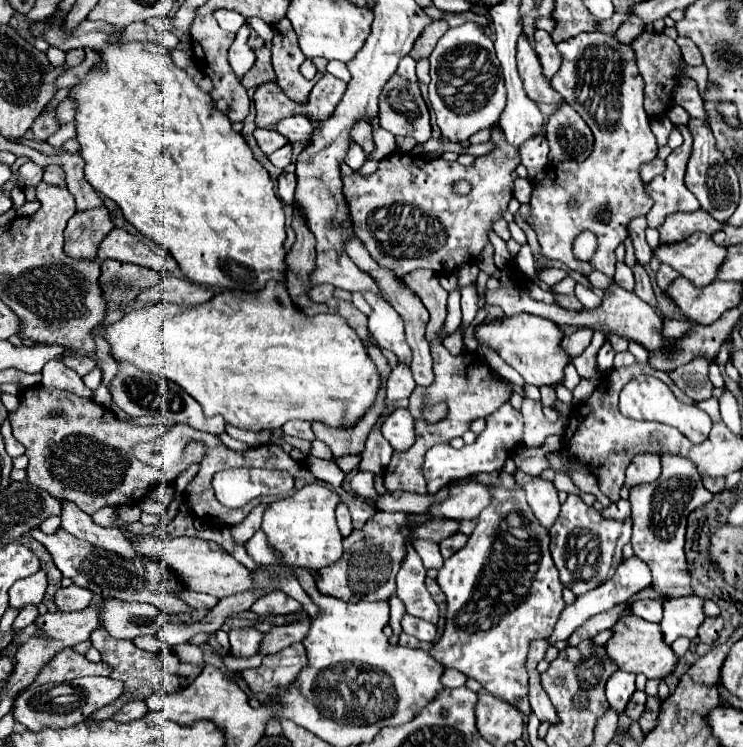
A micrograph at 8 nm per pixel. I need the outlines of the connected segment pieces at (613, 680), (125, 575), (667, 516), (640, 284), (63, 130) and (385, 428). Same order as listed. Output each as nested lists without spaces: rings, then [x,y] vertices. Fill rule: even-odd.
[[[616,671],[616,673],[608,679],[608,683],[606,683],[606,697],[608,697],[608,703],[610,703],[610,707],[614,707],[618,713],[624,711],[624,707],[626,707],[630,695],[636,691],[634,679],[636,679],[634,673]]]
[[[36,527],[30,533],[30,537],[40,541],[50,551],[50,555],[52,555],[56,567],[62,571],[62,575],[70,577],[74,581],[74,585],[78,585],[78,587],[90,589],[90,591],[94,591],[98,595],[104,595],[104,597],[110,595],[110,597],[116,597],[116,599],[122,599],[122,601],[152,603],[168,615],[190,611],[190,607],[184,605],[184,601],[180,601],[176,597],[176,593],[182,589],[182,585],[176,579],[176,575],[164,563],[146,561],[146,565],[144,565],[142,557],[136,557],[134,561],[124,561],[116,553],[110,553],[106,549],[100,549],[100,547],[94,547],[86,541],[76,539],[74,535],[70,535],[62,527],[52,535],[46,535],[42,529]],[[144,567],[146,567],[146,581],[144,581]]]
[[[664,455],[662,473],[654,483],[638,485],[630,489],[632,503],[632,547],[636,557],[640,557],[652,571],[652,587],[664,599],[680,599],[694,595],[692,575],[688,571],[684,555],[684,531],[686,517],[690,511],[706,505],[712,493],[702,485],[696,467],[676,455]]]
[[[634,265],[634,277],[636,277],[636,289],[634,289],[634,293],[642,299],[642,301],[646,301],[650,307],[654,307],[654,309],[658,309],[658,301],[656,301],[656,295],[654,295],[654,291],[652,291],[652,285],[650,285],[650,279],[648,279],[648,273],[642,269],[642,265]]]
[[[68,123],[62,126],[54,135],[49,137],[46,142],[53,148],[59,148],[67,139],[75,137],[75,134],[75,124]]]
[[[396,409],[388,415],[380,431],[394,451],[406,451],[414,443],[414,417],[408,409]]]

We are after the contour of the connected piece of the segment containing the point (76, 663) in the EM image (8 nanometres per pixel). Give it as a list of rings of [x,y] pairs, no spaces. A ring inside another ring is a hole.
[[[72,647],[62,649],[60,653],[56,653],[46,665],[44,669],[40,669],[40,673],[36,675],[36,679],[32,681],[30,687],[38,687],[44,683],[68,683],[72,679],[78,677],[86,677],[86,675],[110,675],[110,667],[100,661],[100,663],[92,663],[88,661],[84,655],[76,653]]]

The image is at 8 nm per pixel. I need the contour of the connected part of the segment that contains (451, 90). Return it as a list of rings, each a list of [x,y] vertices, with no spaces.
[[[468,21],[448,29],[430,55],[430,77],[430,103],[446,139],[464,143],[470,135],[498,123],[500,111],[504,111],[506,105],[504,75],[500,75],[494,41],[484,33],[482,25]]]

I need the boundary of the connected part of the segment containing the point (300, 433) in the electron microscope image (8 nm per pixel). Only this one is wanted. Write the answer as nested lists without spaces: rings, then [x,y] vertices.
[[[288,421],[288,423],[284,423],[282,431],[292,437],[300,437],[300,439],[308,439],[308,441],[314,439],[310,423],[304,423],[304,421]]]

